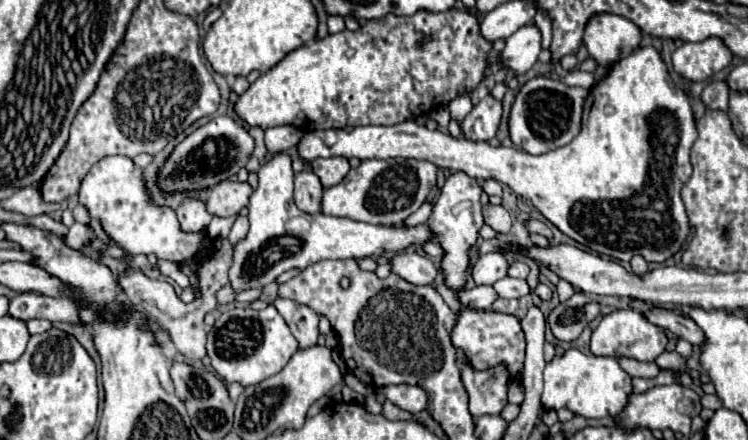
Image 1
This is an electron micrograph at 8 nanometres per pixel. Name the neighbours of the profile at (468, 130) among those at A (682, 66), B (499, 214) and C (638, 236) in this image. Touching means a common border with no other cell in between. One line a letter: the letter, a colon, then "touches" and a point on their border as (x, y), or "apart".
A: apart
B: apart
C: touches (475, 141)

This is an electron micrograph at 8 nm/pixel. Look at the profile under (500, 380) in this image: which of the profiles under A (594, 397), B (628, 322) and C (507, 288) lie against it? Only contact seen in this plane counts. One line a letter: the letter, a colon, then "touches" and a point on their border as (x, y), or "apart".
A: apart
B: apart
C: apart

